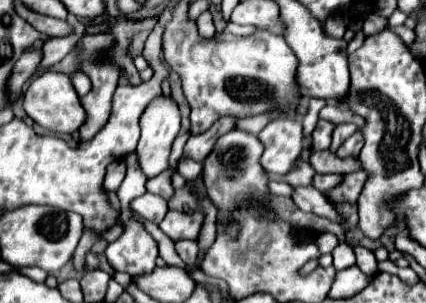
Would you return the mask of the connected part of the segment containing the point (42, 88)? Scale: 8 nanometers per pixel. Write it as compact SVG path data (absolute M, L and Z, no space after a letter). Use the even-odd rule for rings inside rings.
M44 71L30 83L24 93L24 111L32 121L52 133L74 133L86 119L84 109L80 107L80 99L70 83L70 77L58 71Z

